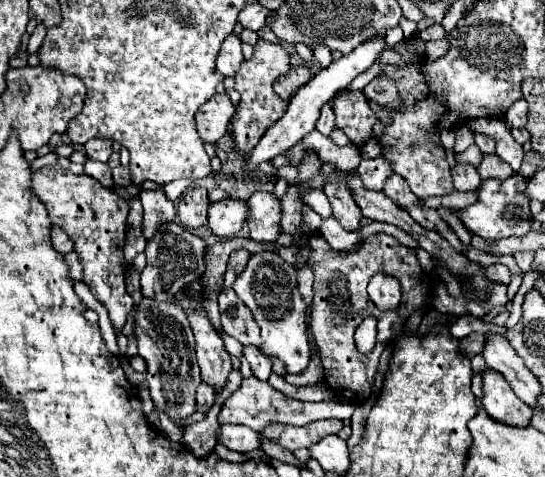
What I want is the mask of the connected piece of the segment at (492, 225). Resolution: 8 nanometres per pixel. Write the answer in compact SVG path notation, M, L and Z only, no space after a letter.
M513 179L481 181L477 189L477 201L465 209L451 209L451 213L459 217L459 221L471 235L479 235L487 241L499 241L503 237L511 237L513 225L517 221L527 221L527 209L529 209L527 193L519 193L517 189L513 193L513 183L517 185L517 181Z

